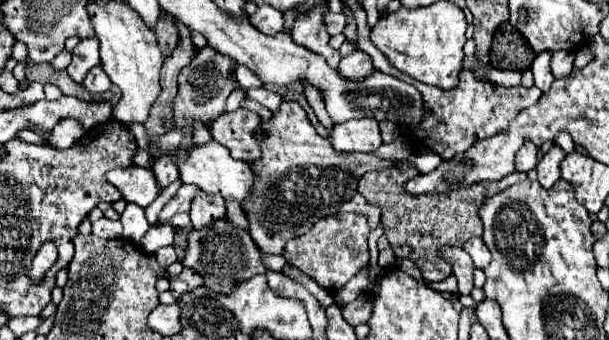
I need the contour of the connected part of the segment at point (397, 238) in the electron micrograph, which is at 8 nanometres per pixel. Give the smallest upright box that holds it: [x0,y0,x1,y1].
[357,159,525,281]

